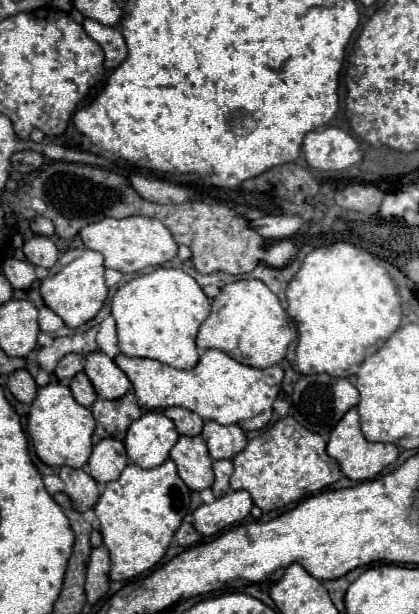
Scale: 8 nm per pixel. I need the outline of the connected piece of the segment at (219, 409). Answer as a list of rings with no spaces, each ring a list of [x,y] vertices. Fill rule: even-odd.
[[[208,349],[190,371],[180,371],[154,359],[138,359],[122,353],[114,357],[114,363],[130,379],[136,401],[144,411],[178,405],[198,413],[206,421],[240,425],[242,429],[264,429],[268,425],[272,417],[272,403],[279,395],[284,379],[284,371],[278,365],[268,369],[246,367],[218,349]]]

